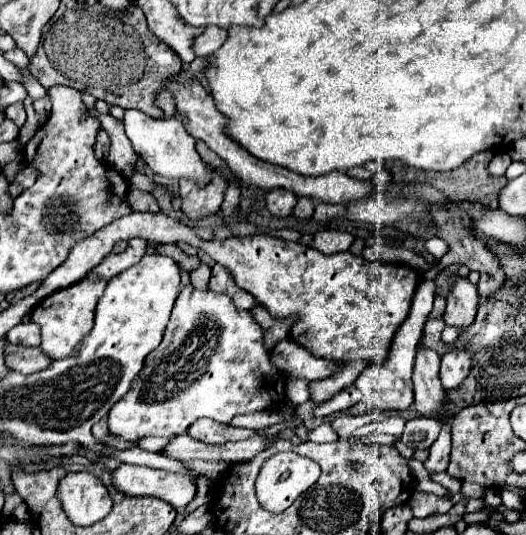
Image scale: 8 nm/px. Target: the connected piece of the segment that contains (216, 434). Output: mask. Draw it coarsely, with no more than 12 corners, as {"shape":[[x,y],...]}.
{"shape":[[197,419],[187,435],[223,445],[257,435],[255,429]]}

